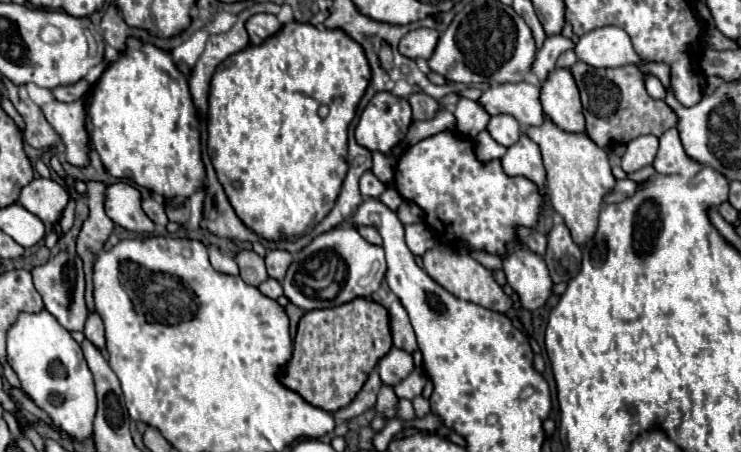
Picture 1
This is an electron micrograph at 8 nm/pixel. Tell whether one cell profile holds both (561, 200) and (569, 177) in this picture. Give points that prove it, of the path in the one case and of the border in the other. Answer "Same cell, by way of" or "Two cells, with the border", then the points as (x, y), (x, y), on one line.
Same cell, by way of (558, 182)

